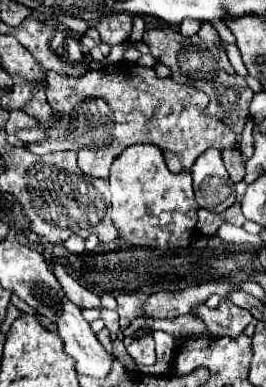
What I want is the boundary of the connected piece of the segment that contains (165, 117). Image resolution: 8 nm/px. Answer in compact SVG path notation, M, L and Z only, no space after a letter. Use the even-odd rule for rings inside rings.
M112 64L94 74L80 76L78 82L72 82L72 76L64 76L60 72L44 72L46 80L46 96L52 108L54 124L46 128L46 138L36 144L24 144L32 154L48 154L56 150L72 150L78 154L78 166L86 176L92 178L108 178L112 160L134 144L154 144L164 152L164 160L170 172L186 172L188 162L192 164L204 150L208 148L234 148L237 143L236 134L229 126L224 126L219 120L206 118L208 96L204 92L178 84L172 78L158 78L154 68L132 64ZM62 94L62 98L60 98ZM84 100L102 102L102 110L98 108L94 116L84 120L86 116L66 116L77 113L76 106ZM56 114L60 120L56 122ZM64 122L68 126L64 130Z

